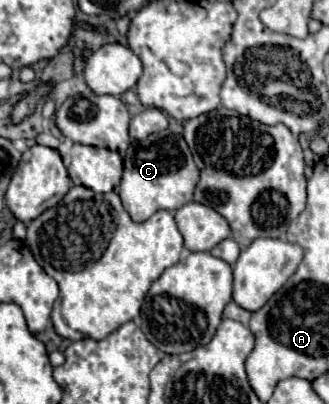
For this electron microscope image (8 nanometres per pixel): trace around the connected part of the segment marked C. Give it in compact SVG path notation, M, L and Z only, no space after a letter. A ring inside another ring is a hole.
M170 131L154 133L154 135L146 137L144 141L134 141L128 147L128 151L124 155L124 175L122 175L122 185L120 185L120 199L134 221L146 221L148 217L152 217L152 213L156 213L160 209L176 211L182 205L190 203L194 187L198 183L198 175L200 175L200 171L196 169L192 153L182 135L172 135Z

